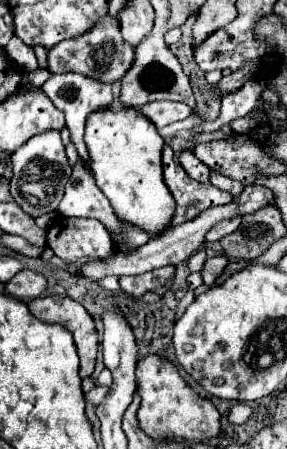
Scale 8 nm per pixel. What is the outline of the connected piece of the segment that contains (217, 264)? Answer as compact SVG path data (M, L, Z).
M212 256L212 258L208 258L208 260L204 262L202 270L200 270L204 284L206 284L206 286L212 286L214 280L216 280L216 278L222 274L222 270L226 268L226 264L228 264L228 258L226 258L226 256Z

